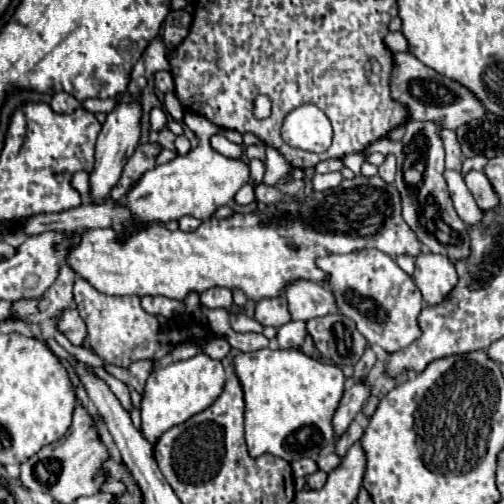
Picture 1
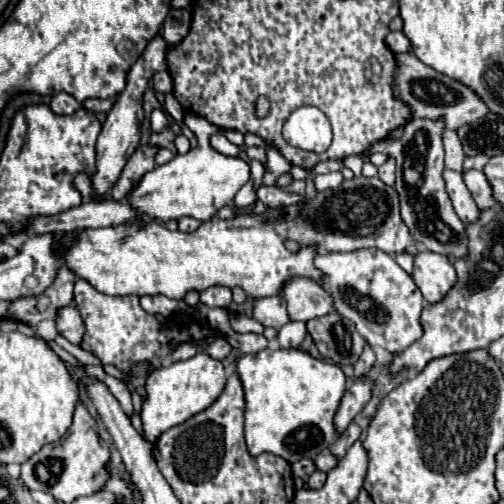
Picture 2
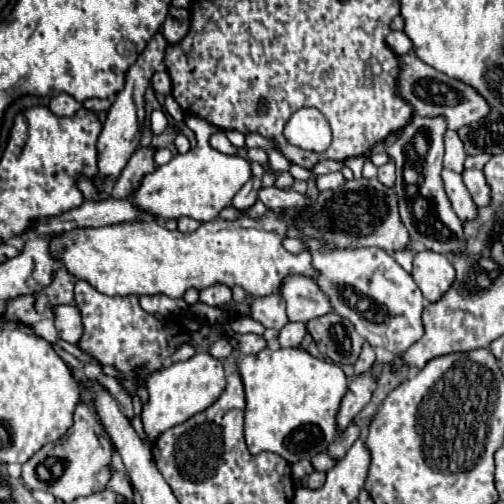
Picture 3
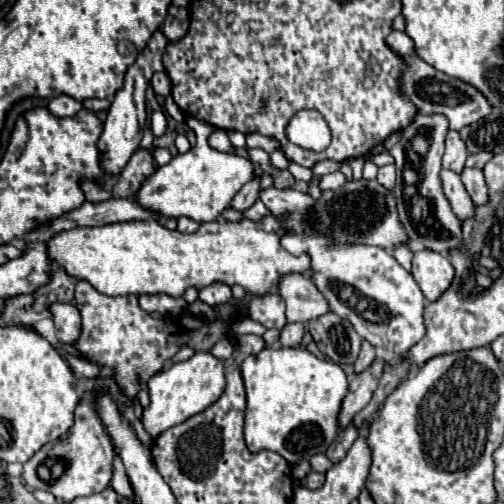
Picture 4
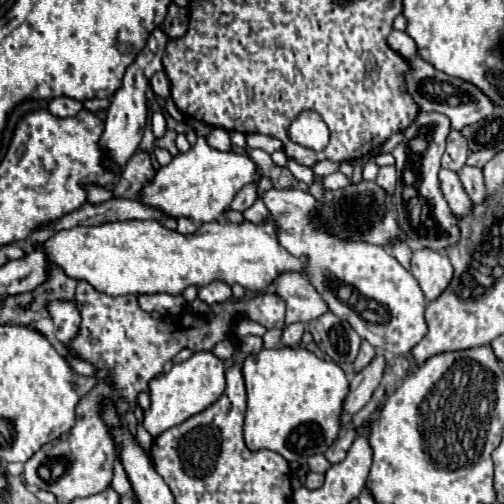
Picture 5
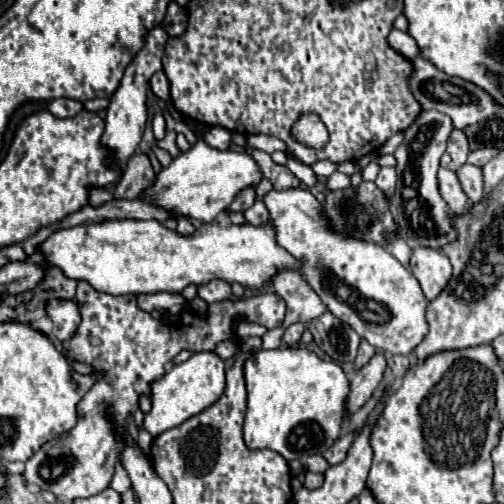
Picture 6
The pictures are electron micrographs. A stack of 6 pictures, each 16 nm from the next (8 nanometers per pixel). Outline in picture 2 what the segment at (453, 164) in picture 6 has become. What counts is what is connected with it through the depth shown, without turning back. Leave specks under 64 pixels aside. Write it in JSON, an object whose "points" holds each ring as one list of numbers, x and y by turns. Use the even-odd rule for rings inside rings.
{"points":[[446,130,444,132,444,148,446,148,446,158,444,158,444,168,462,172,462,164,464,164,464,150,462,150,462,142,458,138,458,134,454,130]]}

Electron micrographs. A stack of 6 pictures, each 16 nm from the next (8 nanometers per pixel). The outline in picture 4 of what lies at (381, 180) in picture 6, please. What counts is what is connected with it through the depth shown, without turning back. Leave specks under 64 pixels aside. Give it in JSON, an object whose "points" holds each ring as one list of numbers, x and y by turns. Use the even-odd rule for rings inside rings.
{"points":[[388,164,384,168,378,170,378,184,384,186,386,190,394,190,394,182,396,182,396,170,394,170,394,164]]}

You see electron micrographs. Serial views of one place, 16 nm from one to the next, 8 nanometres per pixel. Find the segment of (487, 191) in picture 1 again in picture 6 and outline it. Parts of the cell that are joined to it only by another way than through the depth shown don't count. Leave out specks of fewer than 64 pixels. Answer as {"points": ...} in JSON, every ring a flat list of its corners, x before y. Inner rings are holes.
{"points":[[464,164,456,170,456,176,460,180,460,186,464,194,470,198,470,202,480,202,484,198,484,186,482,186,482,170,472,164]]}

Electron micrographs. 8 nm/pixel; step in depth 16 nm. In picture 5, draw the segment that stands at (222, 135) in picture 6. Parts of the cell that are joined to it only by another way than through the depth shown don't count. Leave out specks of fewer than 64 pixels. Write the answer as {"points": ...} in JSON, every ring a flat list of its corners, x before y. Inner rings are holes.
{"points":[[212,128,210,134,206,136,208,144,216,150,230,150,230,132,224,130,224,128]]}

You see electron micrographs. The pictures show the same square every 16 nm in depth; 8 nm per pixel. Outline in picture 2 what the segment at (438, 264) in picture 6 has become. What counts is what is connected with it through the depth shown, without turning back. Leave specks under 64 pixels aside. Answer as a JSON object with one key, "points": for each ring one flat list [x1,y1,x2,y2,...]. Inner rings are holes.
{"points":[[418,252,414,256,414,282,422,290,424,300,434,304,456,282,456,270,444,254]]}

